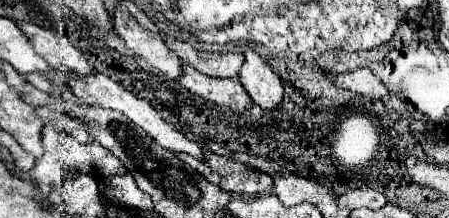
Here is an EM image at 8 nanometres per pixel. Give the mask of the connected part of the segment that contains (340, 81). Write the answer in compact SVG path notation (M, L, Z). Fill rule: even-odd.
M358 68L354 72L344 72L338 76L330 76L336 88L348 90L360 96L386 96L386 86L372 74L370 68Z

